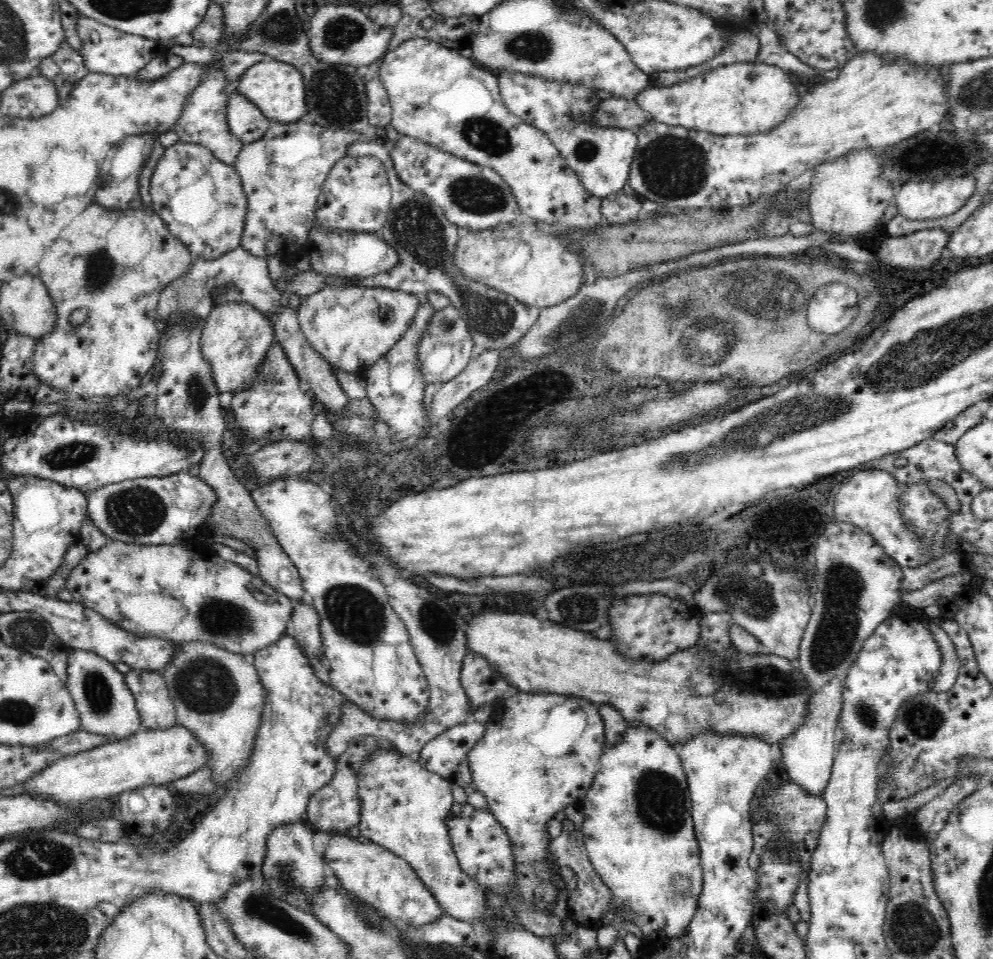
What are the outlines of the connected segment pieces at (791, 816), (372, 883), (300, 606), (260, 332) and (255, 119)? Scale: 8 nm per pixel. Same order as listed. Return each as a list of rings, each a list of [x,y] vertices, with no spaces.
[[[788,783],[778,785],[774,789],[770,789],[768,793],[763,794],[762,802],[759,806],[762,809],[762,818],[758,822],[754,822],[752,826],[753,840],[770,841],[774,835],[788,835],[794,843],[796,843],[800,865],[802,865],[802,874],[800,874],[800,882],[798,890],[794,894],[794,906],[798,908],[801,920],[809,922],[810,920],[810,899],[808,898],[808,872],[809,865],[812,864],[812,853],[816,850],[822,826],[826,820],[826,810],[828,805],[824,801],[822,795],[814,796],[806,793],[802,787],[796,783]]]
[[[338,832],[330,833],[329,845],[323,855],[326,866],[335,872],[339,884],[376,908],[396,928],[420,928],[423,924],[445,916],[443,908],[411,864],[365,836],[350,837]]]
[[[307,596],[303,597],[302,600],[298,600],[298,602],[292,601],[292,605],[294,605],[294,612],[289,625],[290,633],[308,657],[317,677],[328,685],[329,669],[320,661],[323,638],[319,629],[319,614],[311,605],[311,601]]]
[[[239,300],[216,304],[202,323],[200,346],[219,394],[234,396],[236,392],[252,388],[272,340],[273,324],[268,314]]]
[[[235,87],[228,96],[227,118],[232,136],[243,144],[260,140],[270,128],[272,121],[249,100],[242,96]]]

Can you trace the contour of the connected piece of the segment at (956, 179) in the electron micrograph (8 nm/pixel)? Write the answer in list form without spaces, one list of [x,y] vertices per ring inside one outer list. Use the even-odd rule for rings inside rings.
[[[940,176],[936,180],[910,180],[901,185],[896,206],[899,214],[908,220],[936,220],[958,212],[976,190],[976,179],[972,176]]]

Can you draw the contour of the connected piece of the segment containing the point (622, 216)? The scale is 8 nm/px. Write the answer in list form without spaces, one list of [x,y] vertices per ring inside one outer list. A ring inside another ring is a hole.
[[[624,191],[613,192],[601,198],[601,213],[604,215],[606,223],[624,224],[632,222],[640,214],[640,198],[636,194],[626,194]]]

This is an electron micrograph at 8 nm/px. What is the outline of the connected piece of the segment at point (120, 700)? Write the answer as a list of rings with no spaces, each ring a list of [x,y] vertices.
[[[68,650],[68,680],[66,688],[74,699],[75,707],[80,713],[81,729],[99,736],[109,736],[113,742],[130,738],[140,728],[141,718],[135,696],[126,684],[124,674],[114,668],[114,663],[87,650]]]

